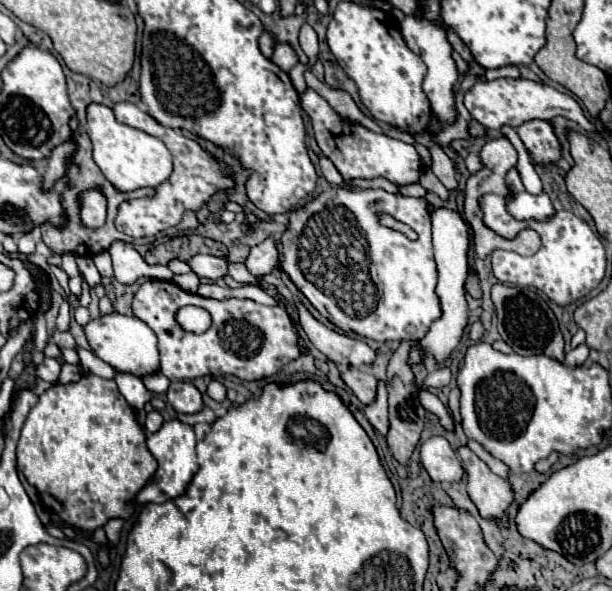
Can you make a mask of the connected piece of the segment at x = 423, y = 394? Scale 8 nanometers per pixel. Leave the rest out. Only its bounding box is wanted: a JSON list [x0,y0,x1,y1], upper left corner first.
[418,387,452,429]

